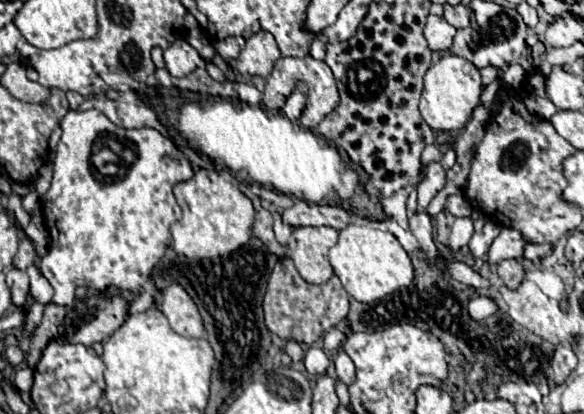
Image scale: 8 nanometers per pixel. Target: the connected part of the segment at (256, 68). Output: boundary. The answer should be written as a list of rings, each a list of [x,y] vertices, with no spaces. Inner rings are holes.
[[[260,31],[246,41],[246,47],[236,59],[236,67],[242,75],[268,77],[274,61],[280,57],[280,49],[268,31]]]

